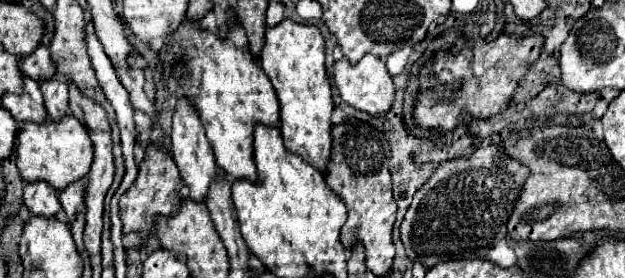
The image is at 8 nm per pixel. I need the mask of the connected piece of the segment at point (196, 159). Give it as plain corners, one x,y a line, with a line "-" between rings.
180,99
176,105
176,113
174,113
174,121
172,121
172,157
180,169
180,177
182,181
188,185
190,189
190,197
196,203
206,203
206,195
210,191
210,185
218,179
218,177
228,177
226,171
222,171
214,159
212,147
204,135
204,127
200,123
200,117
196,113
194,107
190,107
190,103
186,103
186,99

